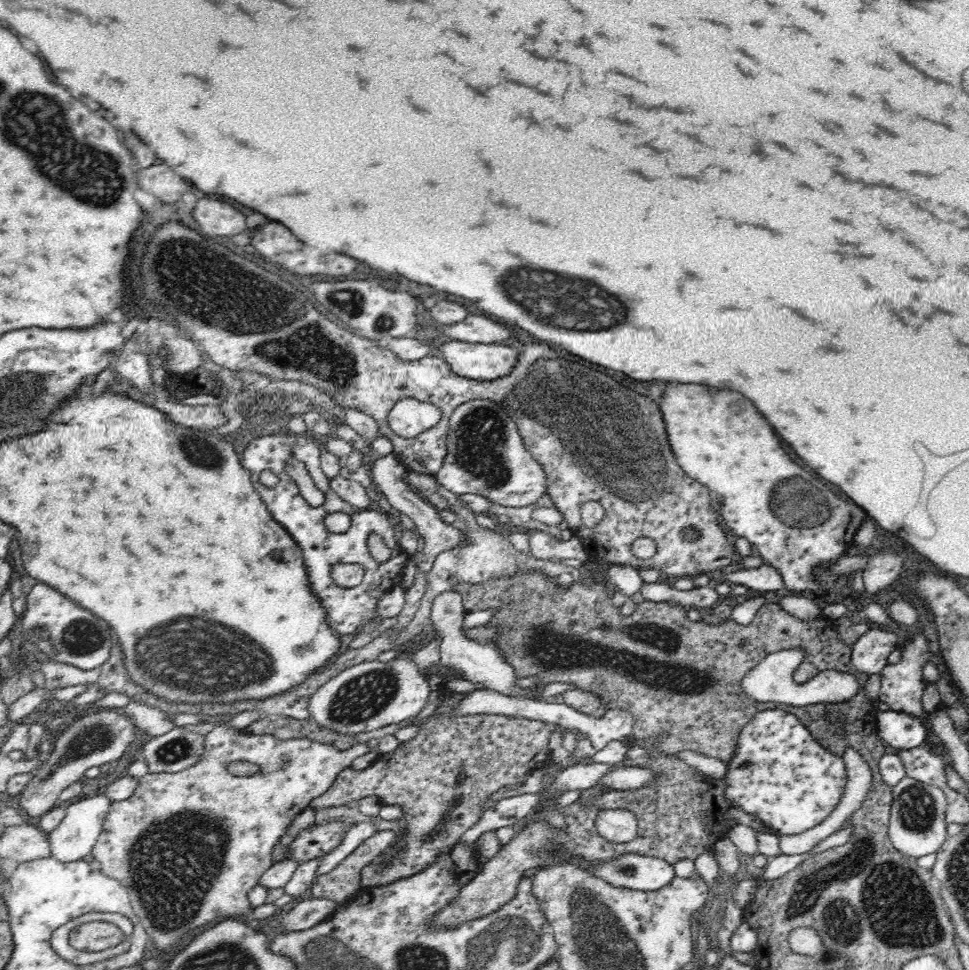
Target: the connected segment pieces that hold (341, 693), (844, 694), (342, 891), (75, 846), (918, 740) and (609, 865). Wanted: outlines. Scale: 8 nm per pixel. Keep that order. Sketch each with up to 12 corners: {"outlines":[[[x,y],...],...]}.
{"outlines":[[[410,651],[360,662],[309,698],[340,734],[415,720],[432,690]],[[803,650],[763,658],[741,680],[758,702],[796,707],[849,700],[857,674],[793,680]],[[376,831],[331,871],[316,875],[311,896],[338,903],[360,887],[361,869],[390,846]],[[100,791],[68,805],[48,833],[51,857],[83,860],[111,804]],[[878,711],[879,737],[903,752],[922,745],[924,719]],[[623,853],[585,860],[611,888],[660,890],[674,878],[664,859]]]}

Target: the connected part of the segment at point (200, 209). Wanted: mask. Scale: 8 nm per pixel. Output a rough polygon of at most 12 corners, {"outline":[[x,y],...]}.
{"outline":[[202,198],[193,217],[204,236],[234,236],[250,222],[226,202]]}

